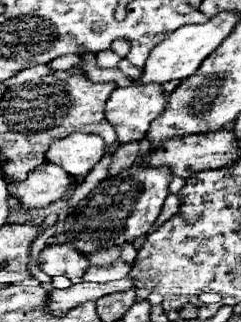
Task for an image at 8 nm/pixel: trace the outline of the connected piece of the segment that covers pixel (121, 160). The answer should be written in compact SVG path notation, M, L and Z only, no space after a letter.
M123 143L123 145L119 145L117 151L113 153L113 161L109 165L109 175L117 175L121 169L131 167L139 157L139 149L141 149L141 143Z

